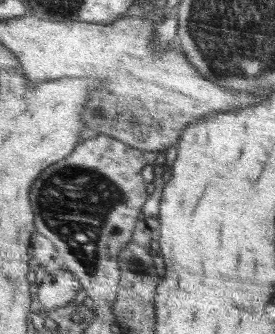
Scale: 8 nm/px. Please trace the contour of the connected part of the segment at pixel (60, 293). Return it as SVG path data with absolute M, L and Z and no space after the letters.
M63 268L52 274L43 274L43 283L38 287L38 299L40 305L52 310L72 302L82 288L79 278Z

